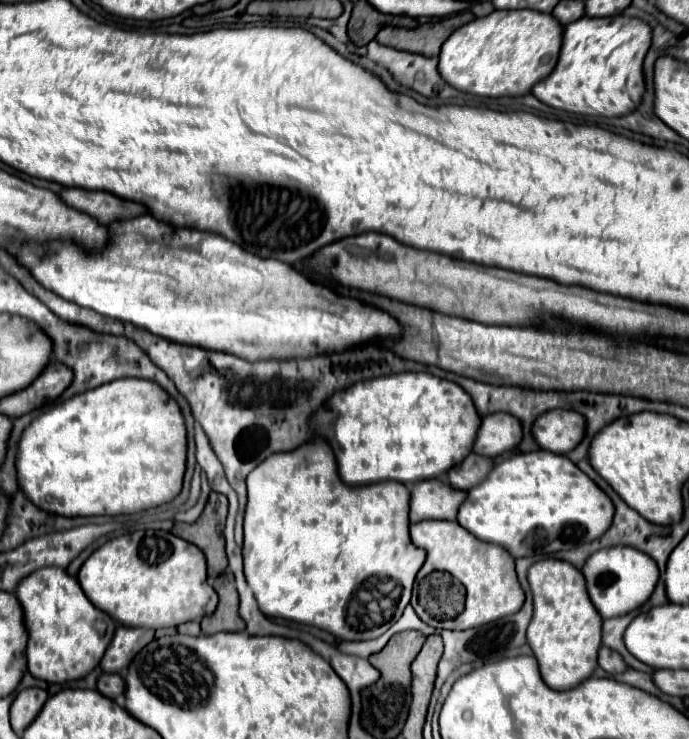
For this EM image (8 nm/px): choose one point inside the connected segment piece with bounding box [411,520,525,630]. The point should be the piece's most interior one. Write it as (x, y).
(492, 585)

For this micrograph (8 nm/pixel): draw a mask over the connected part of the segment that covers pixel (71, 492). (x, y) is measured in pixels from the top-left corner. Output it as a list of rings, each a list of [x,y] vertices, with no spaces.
[[[119,378],[53,406],[25,428],[17,450],[17,478],[27,498],[61,516],[119,516],[171,502],[183,488],[187,430],[179,404],[153,380]]]

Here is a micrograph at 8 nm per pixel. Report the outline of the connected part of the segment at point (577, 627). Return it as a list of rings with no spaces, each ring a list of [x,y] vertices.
[[[547,558],[529,568],[527,574],[535,614],[527,628],[527,642],[539,660],[541,676],[553,690],[569,690],[587,680],[597,668],[603,618],[589,600],[583,574],[569,562]]]

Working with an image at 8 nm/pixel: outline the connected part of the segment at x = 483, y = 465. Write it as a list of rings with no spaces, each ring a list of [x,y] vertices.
[[[469,454],[461,464],[457,464],[447,472],[447,482],[453,488],[469,490],[469,488],[475,488],[481,480],[485,480],[491,468],[493,468],[493,458]]]

